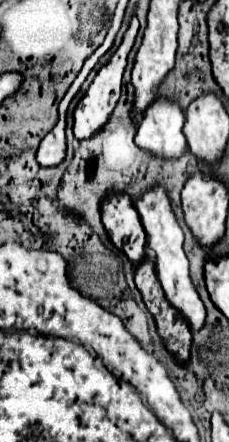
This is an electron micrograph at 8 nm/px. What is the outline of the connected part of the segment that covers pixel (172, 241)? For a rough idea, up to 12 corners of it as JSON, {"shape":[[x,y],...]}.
{"shape":[[165,187],[135,203],[155,251],[157,277],[191,331],[205,307],[183,251],[183,231]]}

